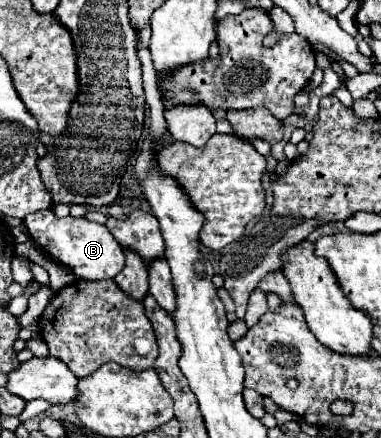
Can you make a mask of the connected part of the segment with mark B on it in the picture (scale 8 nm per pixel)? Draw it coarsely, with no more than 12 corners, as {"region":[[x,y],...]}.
{"region":[[53,210],[23,220],[77,280],[115,278],[123,248],[103,224]]}

